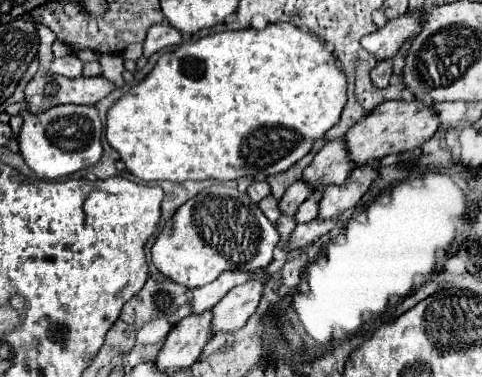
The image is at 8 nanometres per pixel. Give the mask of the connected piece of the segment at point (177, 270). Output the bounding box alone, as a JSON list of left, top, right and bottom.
[150,185,280,289]

